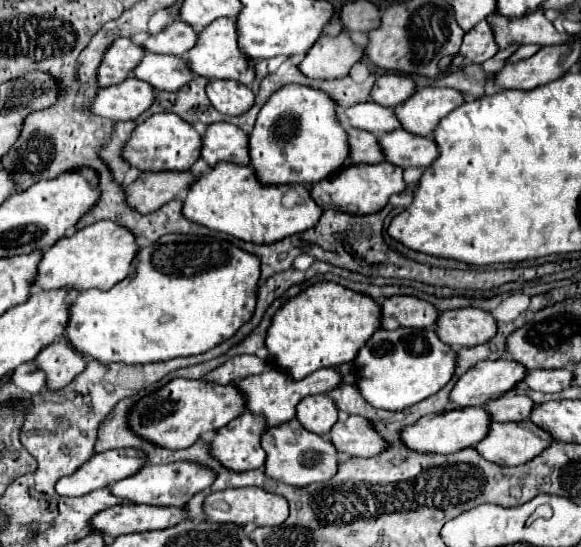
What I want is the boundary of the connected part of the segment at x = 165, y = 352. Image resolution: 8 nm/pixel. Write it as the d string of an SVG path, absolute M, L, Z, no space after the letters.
M166 234L150 246L138 250L132 274L118 282L114 288L106 292L80 292L80 296L74 300L76 304L70 306L66 338L76 352L98 360L100 364L146 364L202 354L234 336L234 332L252 318L258 278L258 258L228 242L220 242L220 238Z

